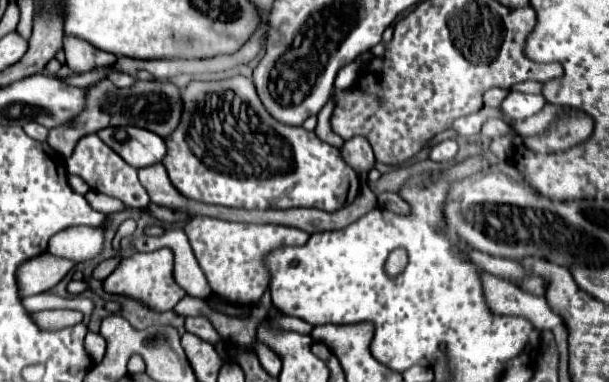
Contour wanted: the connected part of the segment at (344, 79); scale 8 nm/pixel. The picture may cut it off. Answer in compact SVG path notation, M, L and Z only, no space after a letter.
M357 63L345 65L345 67L337 73L337 77L335 77L335 89L337 89L337 91L351 89L351 87L357 83L357 73L359 73Z

